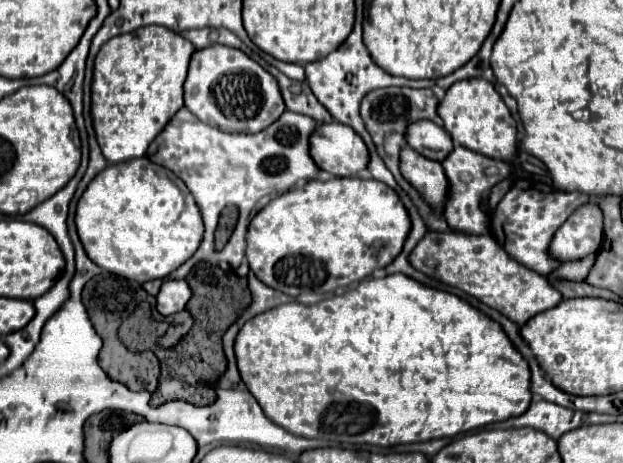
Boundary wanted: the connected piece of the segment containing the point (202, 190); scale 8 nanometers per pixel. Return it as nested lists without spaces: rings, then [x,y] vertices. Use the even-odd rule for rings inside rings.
[[[183,107],[169,123],[171,125],[167,125],[167,129],[163,129],[163,133],[159,133],[159,137],[155,139],[157,153],[153,161],[159,165],[165,165],[185,181],[185,185],[193,193],[203,213],[205,235],[197,253],[189,261],[185,261],[173,275],[165,279],[183,279],[191,269],[195,269],[201,263],[209,267],[221,267],[223,271],[235,271],[245,257],[247,219],[256,202],[265,195],[289,191],[293,183],[299,179],[309,181],[317,177],[319,167],[311,159],[309,137],[313,135],[319,123],[307,115],[285,111],[279,121],[275,121],[271,127],[267,127],[261,133],[231,135],[199,121],[193,113],[189,113],[187,107]],[[229,203],[239,207],[239,223],[231,235],[231,241],[225,245],[225,249],[215,251],[213,233],[217,229],[217,219],[221,209]]]

